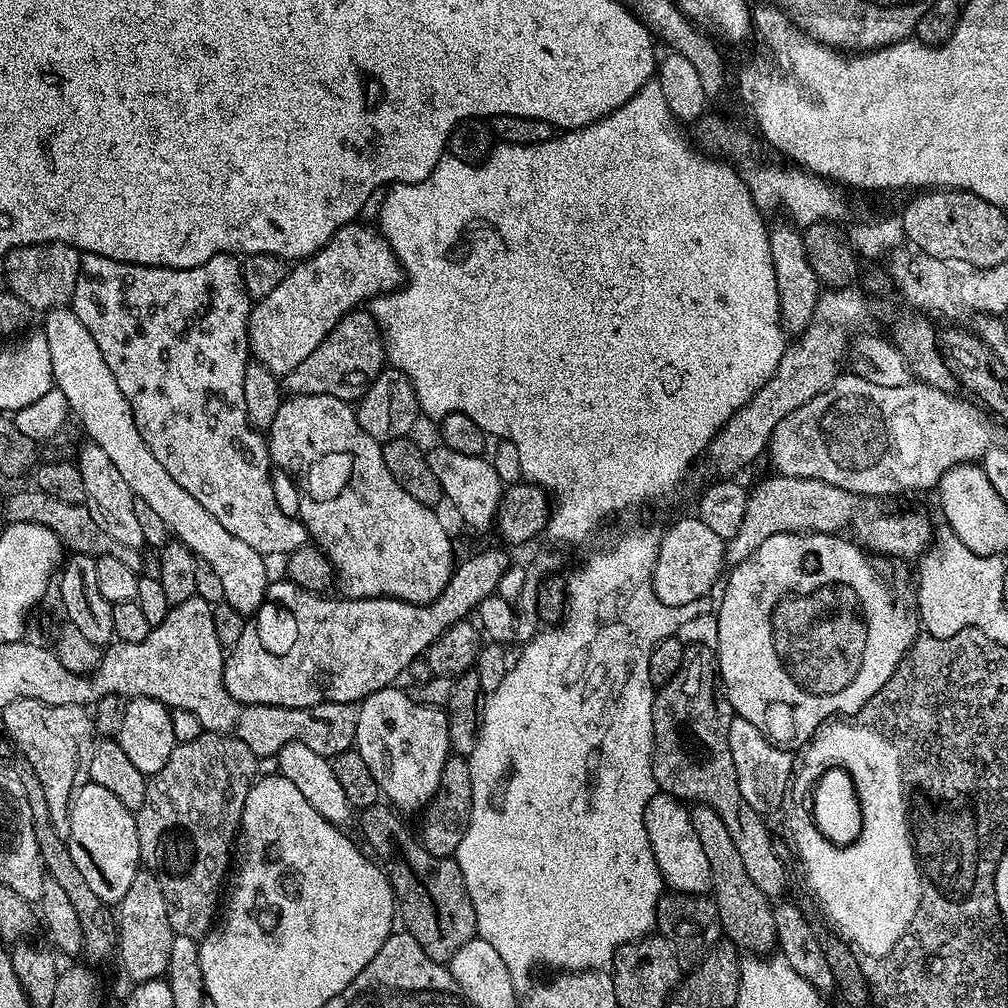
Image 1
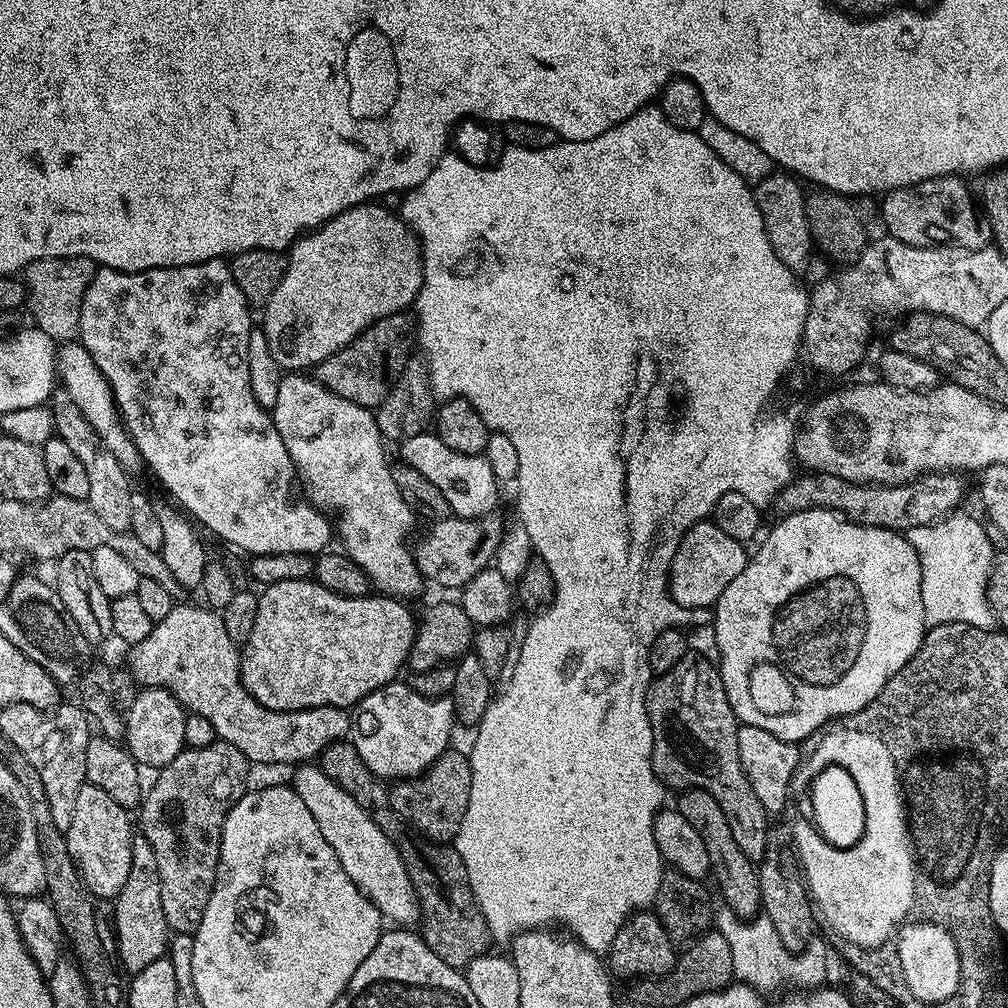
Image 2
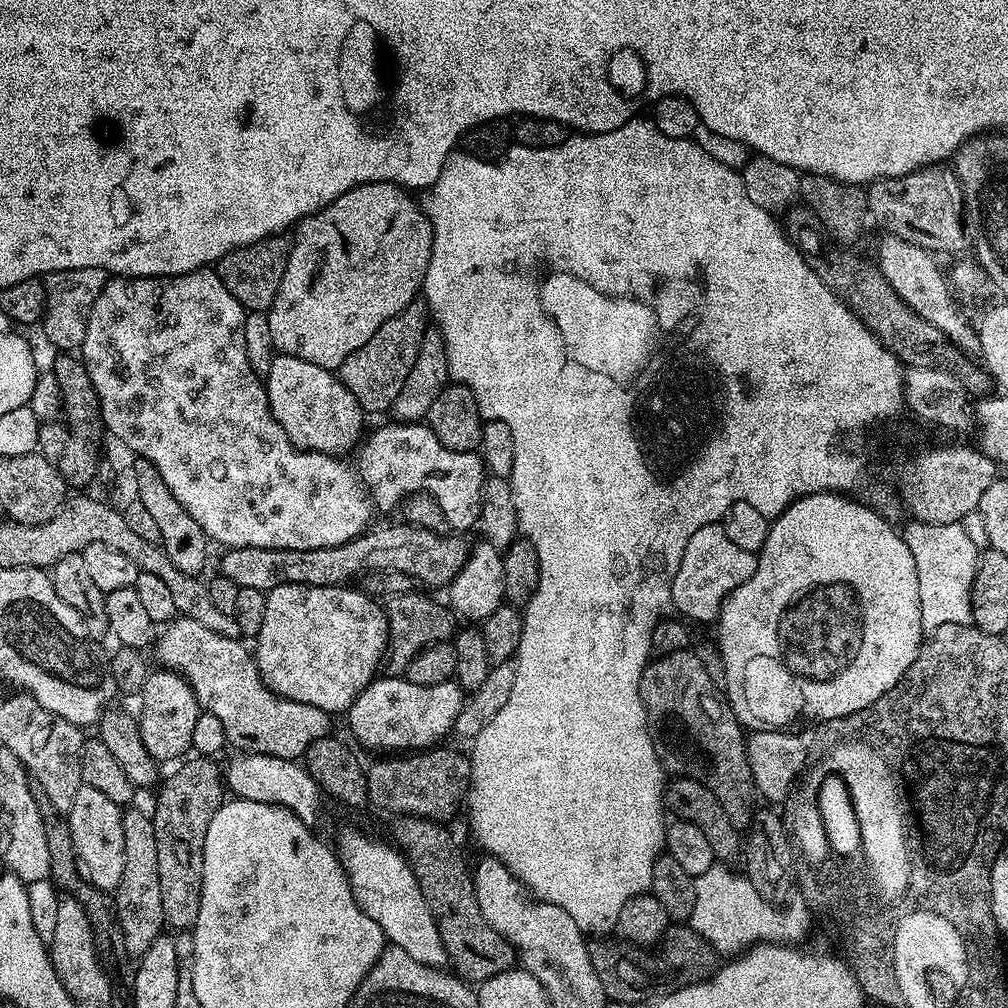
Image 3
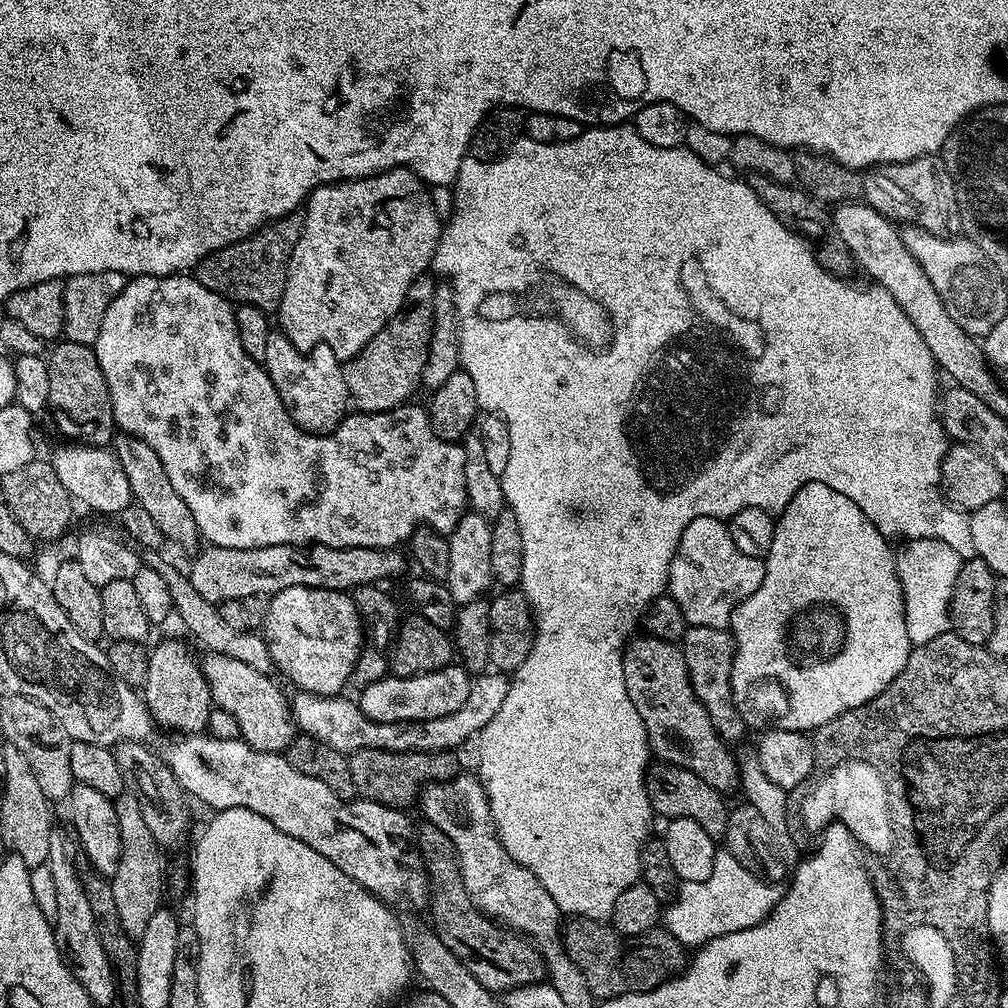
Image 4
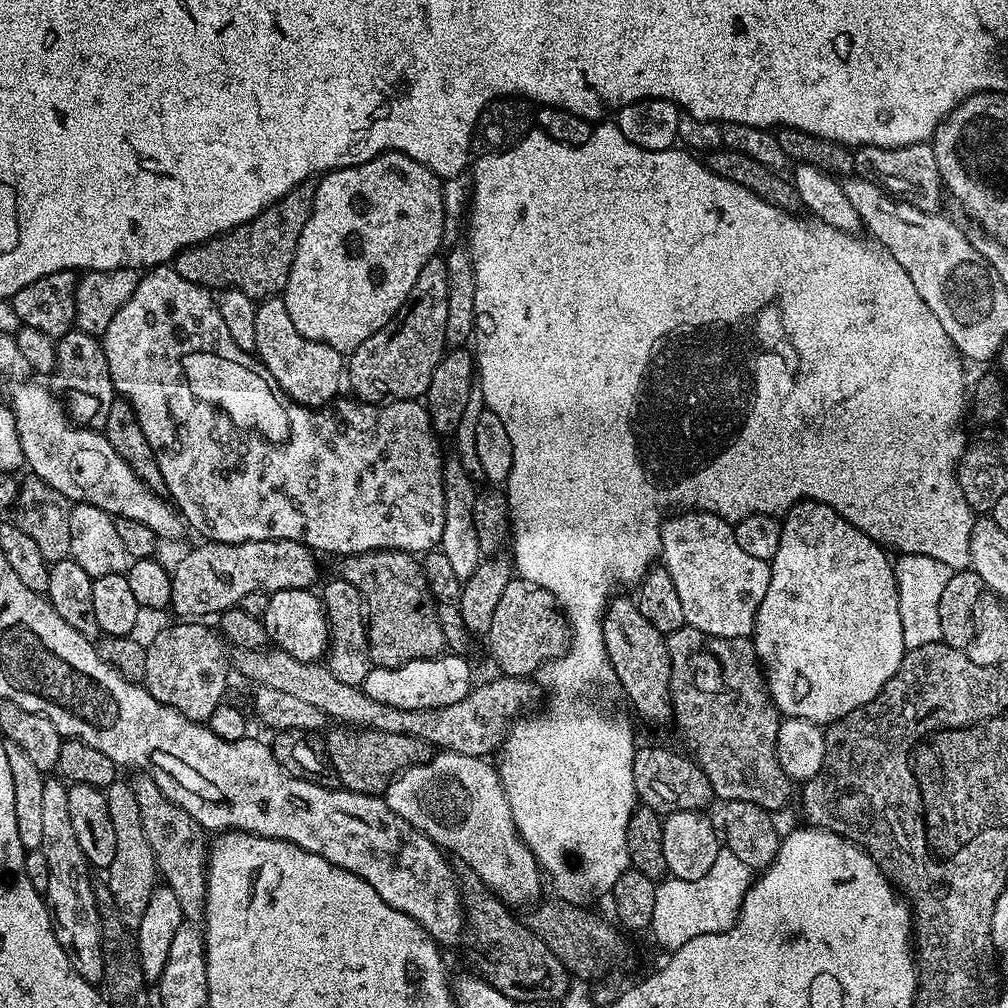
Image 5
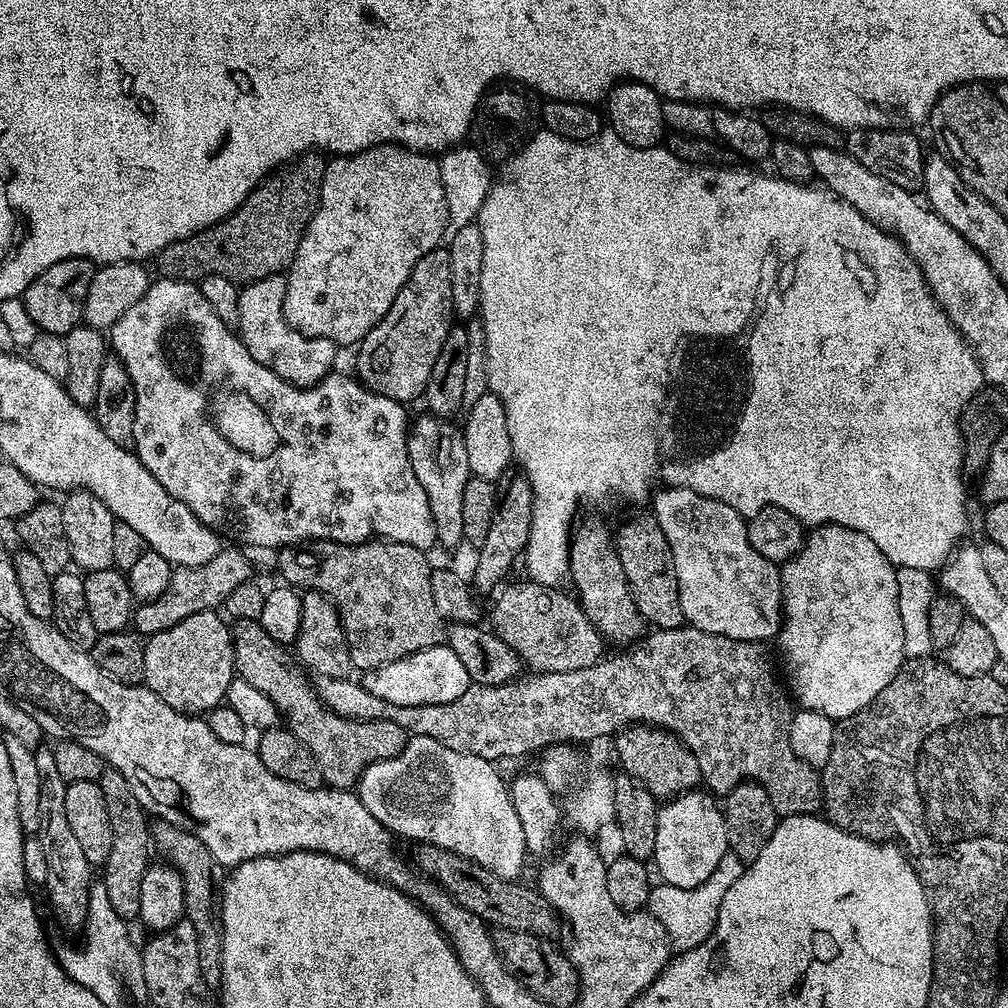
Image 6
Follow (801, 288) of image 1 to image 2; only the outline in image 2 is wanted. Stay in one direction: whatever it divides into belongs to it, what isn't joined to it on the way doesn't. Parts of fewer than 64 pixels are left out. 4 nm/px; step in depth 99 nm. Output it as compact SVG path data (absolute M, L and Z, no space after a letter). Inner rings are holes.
M773 170L754 188L756 205L762 214L770 246L774 246L774 254L778 254L785 266L797 274L803 273L803 268L811 262L812 252L814 253L812 231L808 225L806 191L804 192L803 187L805 188L805 185L795 175L784 170Z

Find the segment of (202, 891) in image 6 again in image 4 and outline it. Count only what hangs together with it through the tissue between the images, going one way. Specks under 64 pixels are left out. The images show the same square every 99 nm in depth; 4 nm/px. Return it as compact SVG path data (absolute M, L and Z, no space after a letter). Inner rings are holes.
M123 740L115 745L118 770L122 770L125 789L143 802L142 818L146 818L146 826L150 834L154 834L154 842L161 850L180 848L187 842L188 827L192 824L192 816L188 813L190 800L163 755L156 753L155 756L148 747L147 743L139 740Z

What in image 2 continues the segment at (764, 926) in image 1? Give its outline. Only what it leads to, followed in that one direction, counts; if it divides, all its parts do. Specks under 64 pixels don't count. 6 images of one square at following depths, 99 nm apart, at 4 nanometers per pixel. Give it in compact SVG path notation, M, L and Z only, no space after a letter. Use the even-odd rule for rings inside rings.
M685 788L674 801L677 812L698 830L702 842L706 846L706 854L710 854L710 872L716 875L716 884L724 895L723 903L741 918L752 918L761 911L760 907L760 874L757 865L746 854L742 854L742 846L734 842L734 830L730 830L730 822L726 822L726 814L722 814L722 806L706 790Z

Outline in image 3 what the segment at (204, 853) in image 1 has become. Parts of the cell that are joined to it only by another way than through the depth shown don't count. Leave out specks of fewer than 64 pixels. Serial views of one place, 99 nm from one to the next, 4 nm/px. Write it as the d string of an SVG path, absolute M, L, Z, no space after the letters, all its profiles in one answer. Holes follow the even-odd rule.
M212 758L185 759L180 769L159 785L160 793L156 796L156 809L151 809L154 838L158 842L158 878L162 882L162 914L165 925L172 930L191 930L196 926L198 906L202 906L202 850L206 842L206 830L210 818L220 809L226 799L226 788L216 777L216 763Z

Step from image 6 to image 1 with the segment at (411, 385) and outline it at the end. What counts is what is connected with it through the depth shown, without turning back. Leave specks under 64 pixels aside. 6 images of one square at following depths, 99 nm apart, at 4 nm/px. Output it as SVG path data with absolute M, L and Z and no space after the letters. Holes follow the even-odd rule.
M371 311L348 312L330 330L330 334L309 356L298 362L294 370L283 377L282 384L291 395L330 394L339 400L359 401L386 367L384 334L376 324ZM289 388L289 389L288 389Z

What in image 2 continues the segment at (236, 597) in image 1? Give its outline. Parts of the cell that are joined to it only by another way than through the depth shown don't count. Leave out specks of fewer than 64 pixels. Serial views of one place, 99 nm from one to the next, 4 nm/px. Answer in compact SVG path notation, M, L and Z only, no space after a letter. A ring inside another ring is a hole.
M79 342L61 343L56 353L56 370L59 383L68 391L70 398L74 398L74 403L82 410L83 417L93 426L94 433L98 434L102 444L114 454L125 472L135 474L139 468L142 468L140 451L133 442L127 426L124 425L120 411L116 409L116 399L110 382L106 382L102 370L94 366L94 358L90 358L84 345Z

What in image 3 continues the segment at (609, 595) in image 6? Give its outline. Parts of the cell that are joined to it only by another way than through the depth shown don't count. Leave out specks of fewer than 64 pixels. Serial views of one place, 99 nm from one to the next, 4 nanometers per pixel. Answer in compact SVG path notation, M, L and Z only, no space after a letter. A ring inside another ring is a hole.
M692 650L657 655L642 670L640 697L648 715L652 744L665 769L705 784L710 794L722 802L730 822L736 828L747 829L758 793L748 765L746 732L728 705L721 685L712 681L707 666Z

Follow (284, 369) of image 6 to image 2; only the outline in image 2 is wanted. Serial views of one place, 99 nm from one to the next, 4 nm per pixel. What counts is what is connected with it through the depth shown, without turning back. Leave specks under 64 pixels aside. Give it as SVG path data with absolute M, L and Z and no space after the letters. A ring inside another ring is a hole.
M288 374L282 386L278 386L278 402L274 402L270 411L274 426L278 434L282 434L282 443L286 445L296 468L296 475L308 487L307 499L321 510L336 512L334 528L338 540L344 543L344 555L367 574L371 587L377 593L393 598L414 595L422 585L422 577L416 565L413 545L408 545L408 539L412 536L412 527L418 524L418 517L394 482L393 465L388 464L388 456L384 453L386 441L380 435L373 409L338 398L338 394L322 386L311 375Z

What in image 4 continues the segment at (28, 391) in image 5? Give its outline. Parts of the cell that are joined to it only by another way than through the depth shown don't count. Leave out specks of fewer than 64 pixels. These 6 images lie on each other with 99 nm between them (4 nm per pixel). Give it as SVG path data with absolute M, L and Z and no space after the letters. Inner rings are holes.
M79 442L61 443L61 448L56 448L50 455L52 469L58 474L58 482L66 486L69 496L77 505L85 504L88 508L93 508L96 512L112 512L119 514L126 505L133 503L130 482L126 482L126 473L122 471L122 462L116 456L116 453L104 446L93 446L90 444L81 444Z

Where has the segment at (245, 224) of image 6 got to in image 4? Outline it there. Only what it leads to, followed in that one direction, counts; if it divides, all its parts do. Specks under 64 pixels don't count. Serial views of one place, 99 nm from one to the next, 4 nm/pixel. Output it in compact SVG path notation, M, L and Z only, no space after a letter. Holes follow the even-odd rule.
M299 211L269 220L257 232L251 232L230 246L222 246L222 250L214 250L214 254L203 256L194 269L196 280L202 282L206 290L225 296L233 305L249 304L269 314L279 313L290 258L294 254L294 246L298 246L303 225L304 217Z

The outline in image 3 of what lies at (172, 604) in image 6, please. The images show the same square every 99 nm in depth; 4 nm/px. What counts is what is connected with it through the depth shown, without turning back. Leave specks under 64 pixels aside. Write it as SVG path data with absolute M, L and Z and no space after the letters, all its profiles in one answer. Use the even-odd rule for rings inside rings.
M407 522L400 524L388 524L385 528L379 526L354 537L350 542L333 548L319 548L318 550L286 550L285 548L230 548L223 554L220 560L219 575L230 578L240 588L250 590L262 590L267 594L272 588L283 584L309 584L310 586L326 586L334 588L347 585L357 576L363 577L370 572L401 572L410 577L414 582L420 580L429 584L432 588L443 589L452 583L452 579L462 570L462 566L468 561L470 551L469 541L456 534L441 534L431 532L425 528L419 528Z

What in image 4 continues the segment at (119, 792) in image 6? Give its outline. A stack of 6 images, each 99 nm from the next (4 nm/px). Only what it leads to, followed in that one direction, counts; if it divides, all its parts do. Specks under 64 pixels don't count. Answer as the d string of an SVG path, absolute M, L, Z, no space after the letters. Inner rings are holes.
M125 791L121 796L115 797L116 813L118 814L118 830L122 834L122 854L118 858L118 870L112 877L112 893L114 906L118 906L118 922L122 930L133 938L146 934L146 926L150 917L162 906L160 900L166 888L166 872L160 865L162 850L154 842L154 834L150 834L146 826L146 818L142 818L142 802L133 794Z

